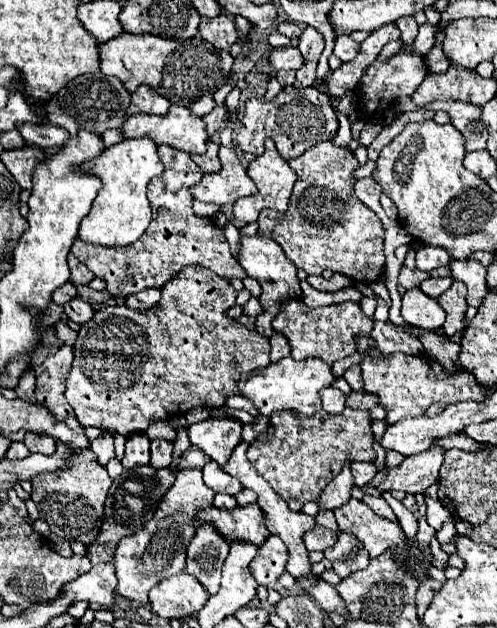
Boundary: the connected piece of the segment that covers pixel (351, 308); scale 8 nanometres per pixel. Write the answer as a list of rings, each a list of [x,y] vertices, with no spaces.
[[[289,299],[281,307],[281,313],[273,319],[273,329],[285,335],[291,347],[293,359],[307,359],[307,357],[321,357],[327,365],[355,353],[355,335],[369,335],[373,329],[375,319],[361,313],[359,303],[345,301],[331,307],[317,307],[309,309],[301,299]]]

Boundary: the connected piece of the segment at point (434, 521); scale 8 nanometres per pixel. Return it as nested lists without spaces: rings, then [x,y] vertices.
[[[427,497],[427,523],[433,527],[433,529],[441,529],[443,521],[449,517],[451,513],[435,499],[429,499]]]

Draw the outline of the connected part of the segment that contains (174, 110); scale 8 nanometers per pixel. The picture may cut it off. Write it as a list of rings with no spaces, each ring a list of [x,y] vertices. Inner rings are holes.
[[[171,105],[167,115],[131,115],[123,123],[125,137],[151,137],[157,145],[171,145],[187,153],[205,153],[207,129],[201,117],[183,105]]]

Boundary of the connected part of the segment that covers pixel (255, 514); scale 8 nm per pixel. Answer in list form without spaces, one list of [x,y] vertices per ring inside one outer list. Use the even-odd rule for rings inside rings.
[[[255,503],[237,507],[233,511],[211,507],[211,509],[199,511],[197,521],[201,525],[205,523],[213,525],[229,543],[251,541],[253,545],[259,547],[269,537],[263,511]]]

